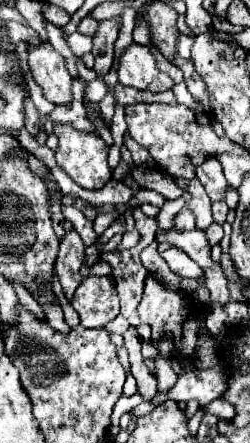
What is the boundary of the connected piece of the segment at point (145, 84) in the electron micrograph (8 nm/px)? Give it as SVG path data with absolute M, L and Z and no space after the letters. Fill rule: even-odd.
M132 44L120 58L118 82L124 86L132 86L138 90L150 92L166 92L174 86L172 78L156 68L154 58L150 56L146 46Z

